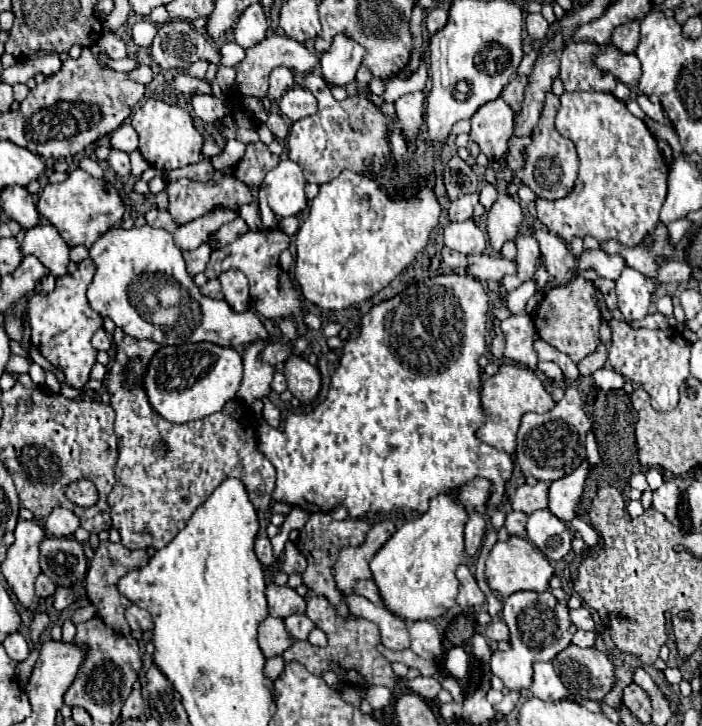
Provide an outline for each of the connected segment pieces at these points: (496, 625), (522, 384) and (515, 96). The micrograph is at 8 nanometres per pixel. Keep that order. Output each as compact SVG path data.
M491 621L485 629L485 635L493 641L503 641L503 639L509 639L509 629L503 621Z
M505 361L505 363L501 363L497 375L489 377L483 383L483 387L481 387L481 405L485 409L487 419L485 419L485 425L477 431L477 437L481 441L489 443L491 447L511 455L515 451L515 435L517 435L517 427L519 427L521 417L529 411L547 413L549 409L553 409L555 401L545 391L541 379L535 375L535 371L525 369L517 363Z
M517 75L507 83L505 91L501 93L501 99L507 101L507 105L515 111L515 115L519 115L519 109L523 109L523 93L525 93L527 81L529 81L529 75Z

